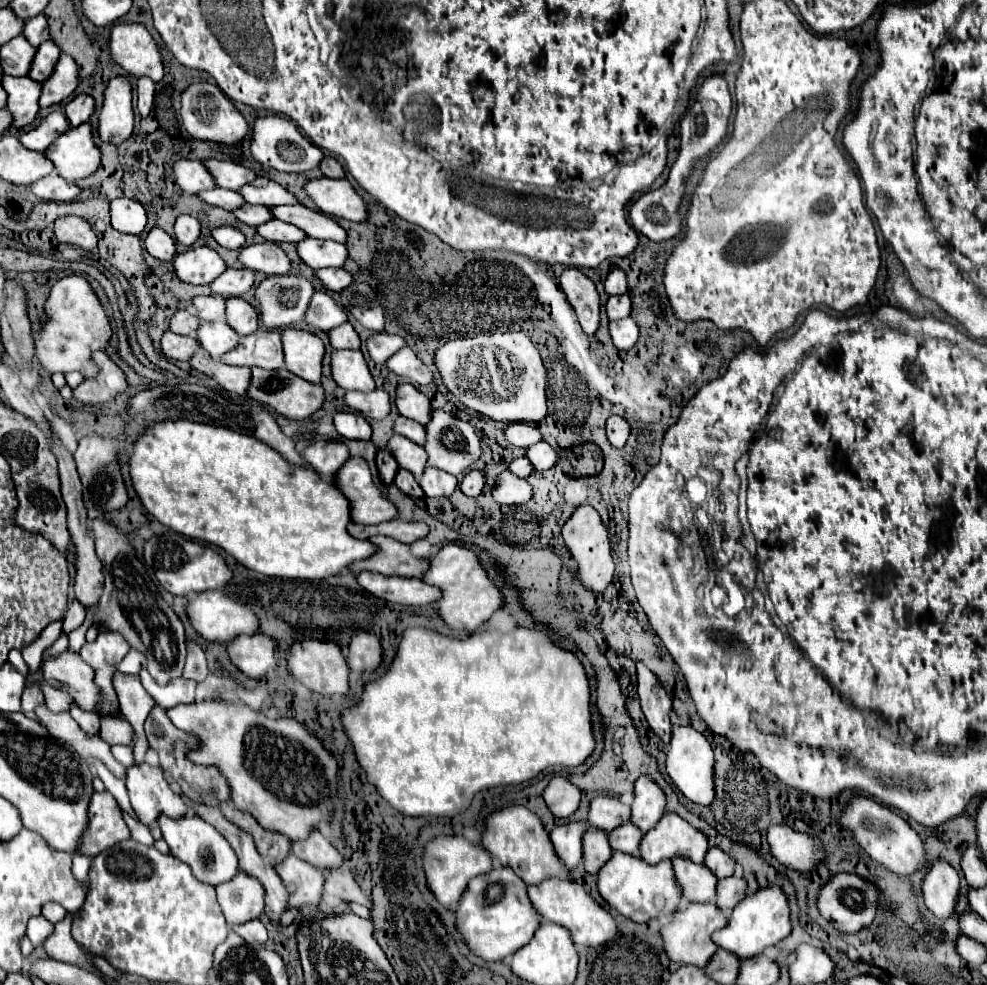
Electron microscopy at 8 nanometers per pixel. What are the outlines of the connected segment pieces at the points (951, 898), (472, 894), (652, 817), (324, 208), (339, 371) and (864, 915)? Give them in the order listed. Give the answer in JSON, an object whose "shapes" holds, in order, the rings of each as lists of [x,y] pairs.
{"shapes":[[[[934,859],[928,873],[922,879],[922,895],[926,907],[940,919],[946,919],[954,913],[958,899],[958,871],[948,865],[944,859]]],[[[494,867],[490,873],[474,877],[460,897],[456,911],[456,929],[464,943],[476,957],[488,963],[502,961],[526,945],[538,925],[538,915],[526,895],[526,883],[510,867]]],[[[640,777],[634,787],[634,803],[630,807],[630,821],[646,833],[652,829],[666,811],[666,797],[662,789],[650,779]]],[[[312,179],[304,185],[304,191],[314,201],[318,211],[330,217],[342,217],[348,221],[366,221],[368,211],[362,197],[352,189],[346,179]]],[[[332,351],[332,379],[344,391],[374,391],[374,379],[360,351]]],[[[840,873],[840,875],[834,875],[826,885],[820,887],[816,905],[818,905],[820,915],[826,921],[830,921],[840,933],[852,935],[872,923],[876,907],[878,907],[878,895],[880,895],[880,891],[874,883],[864,881],[854,873]]]]}

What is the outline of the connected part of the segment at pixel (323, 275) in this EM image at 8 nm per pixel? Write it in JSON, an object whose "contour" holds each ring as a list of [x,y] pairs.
{"contour":[[[332,267],[316,269],[314,275],[316,275],[316,279],[322,283],[322,287],[326,291],[342,291],[352,283],[352,275],[342,267],[340,269],[332,269]]]}

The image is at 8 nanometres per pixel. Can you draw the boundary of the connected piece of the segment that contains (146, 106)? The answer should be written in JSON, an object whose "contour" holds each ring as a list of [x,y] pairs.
{"contour":[[[140,77],[138,79],[138,87],[136,87],[136,95],[138,95],[138,111],[142,117],[150,115],[152,103],[154,103],[154,81],[150,81],[150,77]]]}

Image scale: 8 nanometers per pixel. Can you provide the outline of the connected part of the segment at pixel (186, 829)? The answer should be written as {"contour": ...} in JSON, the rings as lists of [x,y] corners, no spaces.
{"contour":[[[162,815],[158,819],[158,825],[162,829],[162,837],[170,847],[170,855],[174,855],[176,859],[180,859],[182,863],[190,865],[194,877],[198,881],[202,881],[204,885],[210,887],[218,887],[222,883],[228,883],[236,873],[238,873],[238,859],[234,849],[230,847],[230,843],[204,819],[196,817],[196,815],[186,815],[178,821]]]}

